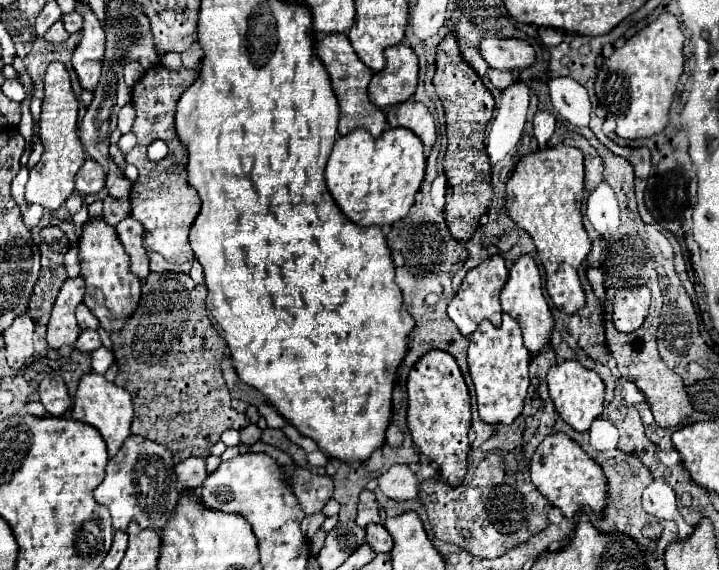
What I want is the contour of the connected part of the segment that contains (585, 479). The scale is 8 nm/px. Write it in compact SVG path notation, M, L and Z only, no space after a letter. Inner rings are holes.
M550 434L538 448L530 464L532 484L540 490L544 498L548 498L556 508L562 510L566 518L576 516L582 506L588 506L596 516L600 516L608 506L608 484L600 464L592 462L576 442L570 442L566 434Z

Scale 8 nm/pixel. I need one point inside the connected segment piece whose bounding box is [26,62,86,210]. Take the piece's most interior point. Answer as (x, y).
(51, 181)

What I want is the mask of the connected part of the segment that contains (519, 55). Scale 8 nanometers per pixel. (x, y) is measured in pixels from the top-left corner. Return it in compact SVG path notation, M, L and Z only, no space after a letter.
M486 36L478 44L480 56L490 68L498 70L522 70L534 64L534 48L516 38L492 38Z

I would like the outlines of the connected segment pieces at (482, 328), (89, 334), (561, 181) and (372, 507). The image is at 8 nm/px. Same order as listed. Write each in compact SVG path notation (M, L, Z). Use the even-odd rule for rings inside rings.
M508 314L502 316L502 326L494 328L490 322L482 322L470 336L468 366L476 386L478 414L486 424L512 424L524 410L524 398L530 386L528 378L530 354L522 342L520 326Z
M84 330L84 332L78 336L76 344L74 344L74 348L76 348L78 352L94 352L94 350L98 350L100 346L102 346L102 342L100 342L100 336L98 336L96 330Z
M552 146L552 148L542 148L536 152L526 154L520 158L512 170L510 180L506 182L506 212L508 216L516 222L518 228L526 230L530 238L534 240L538 258L546 270L546 292L556 304L558 310L572 314L580 310L586 304L586 296L580 284L580 268L590 252L590 238L582 226L582 214L580 214L580 204L584 198L584 160L582 152L572 146Z
M364 490L360 494L360 506L358 506L358 518L356 524L360 524L362 528L366 528L368 524L380 524L380 514L378 514L378 504L372 492Z

